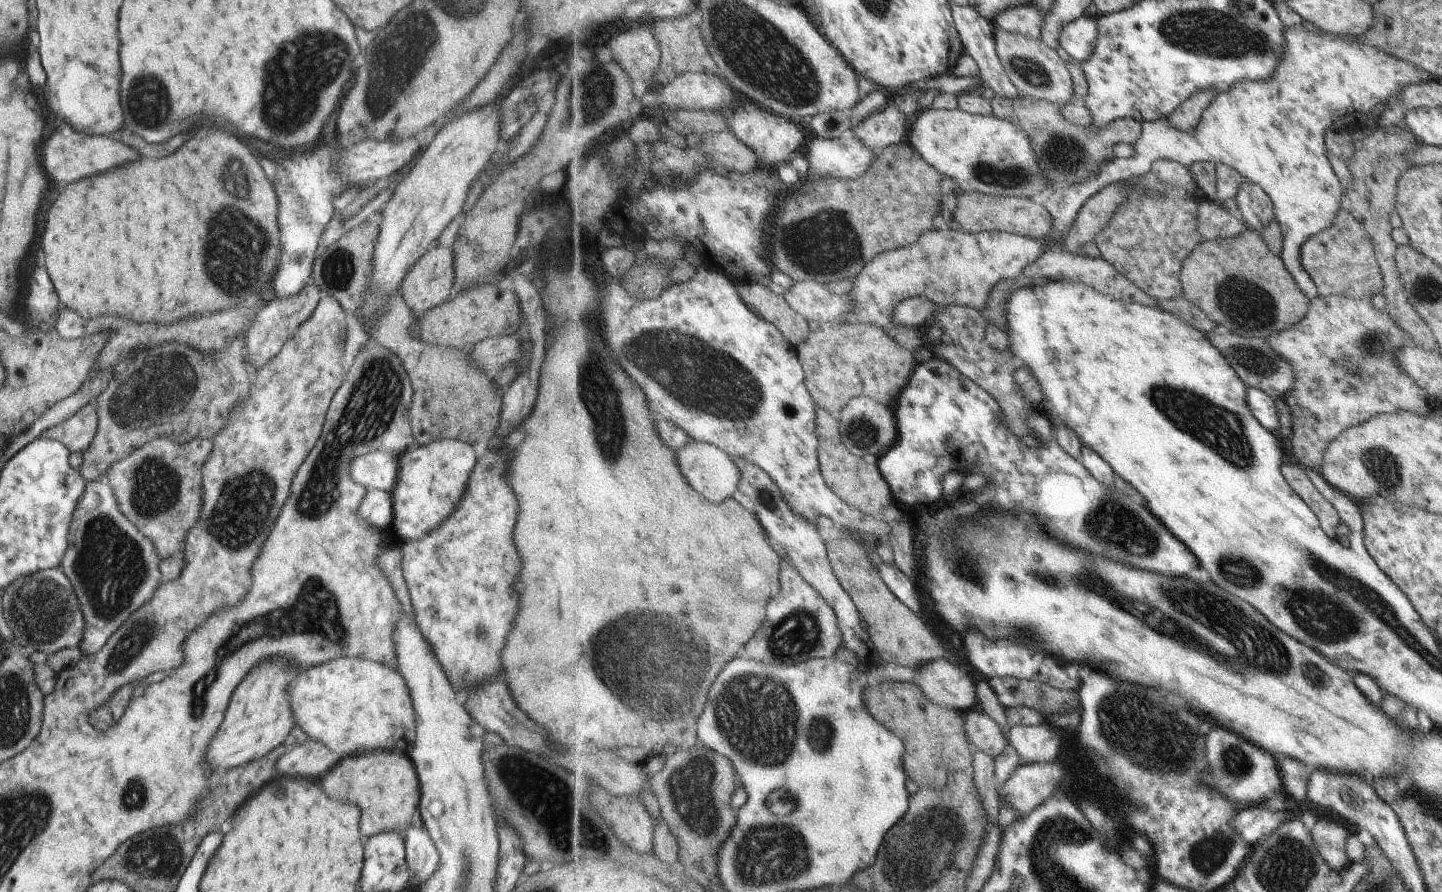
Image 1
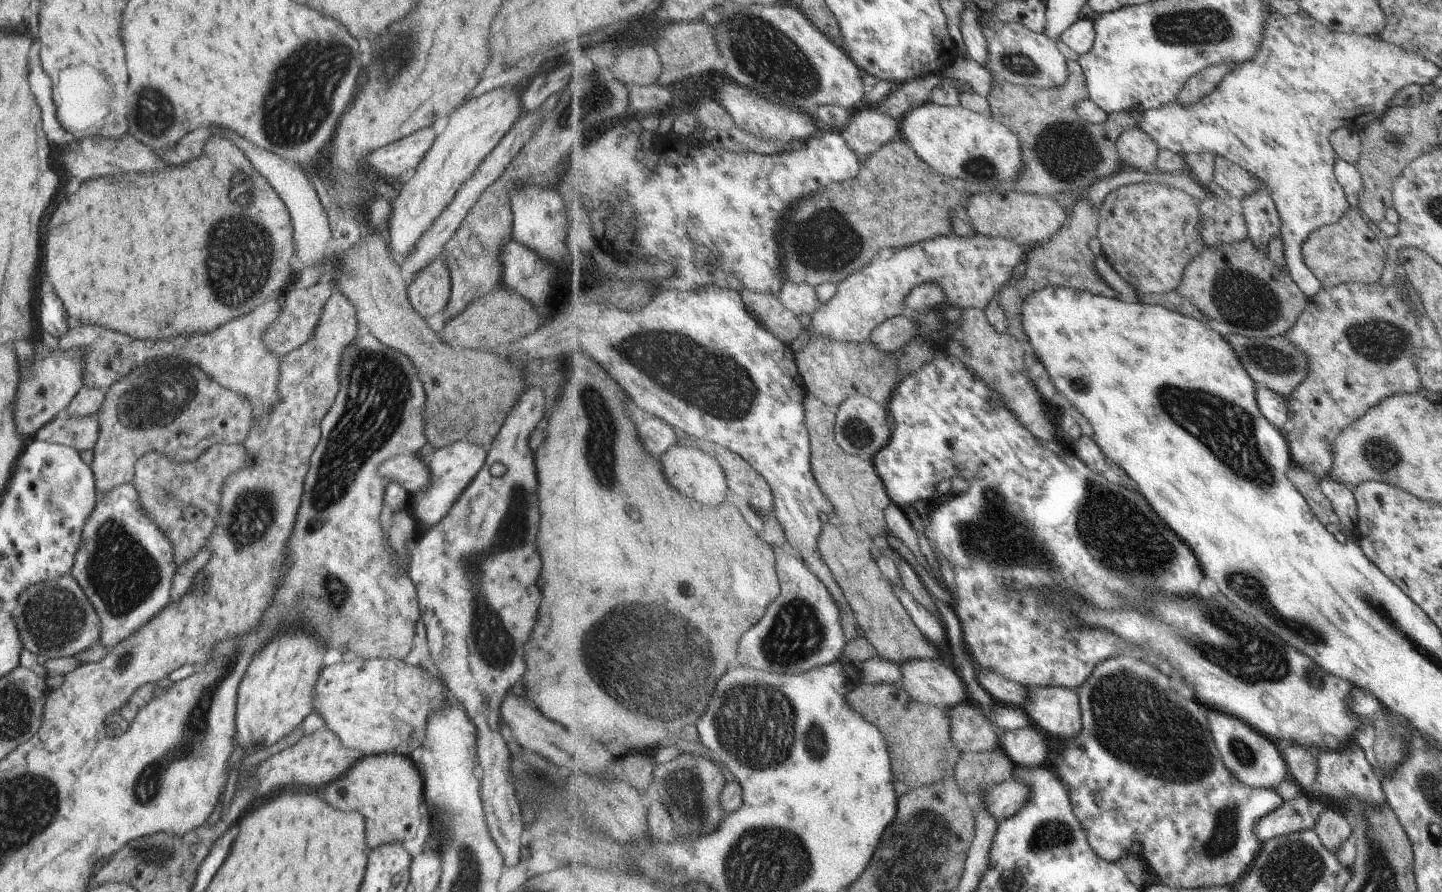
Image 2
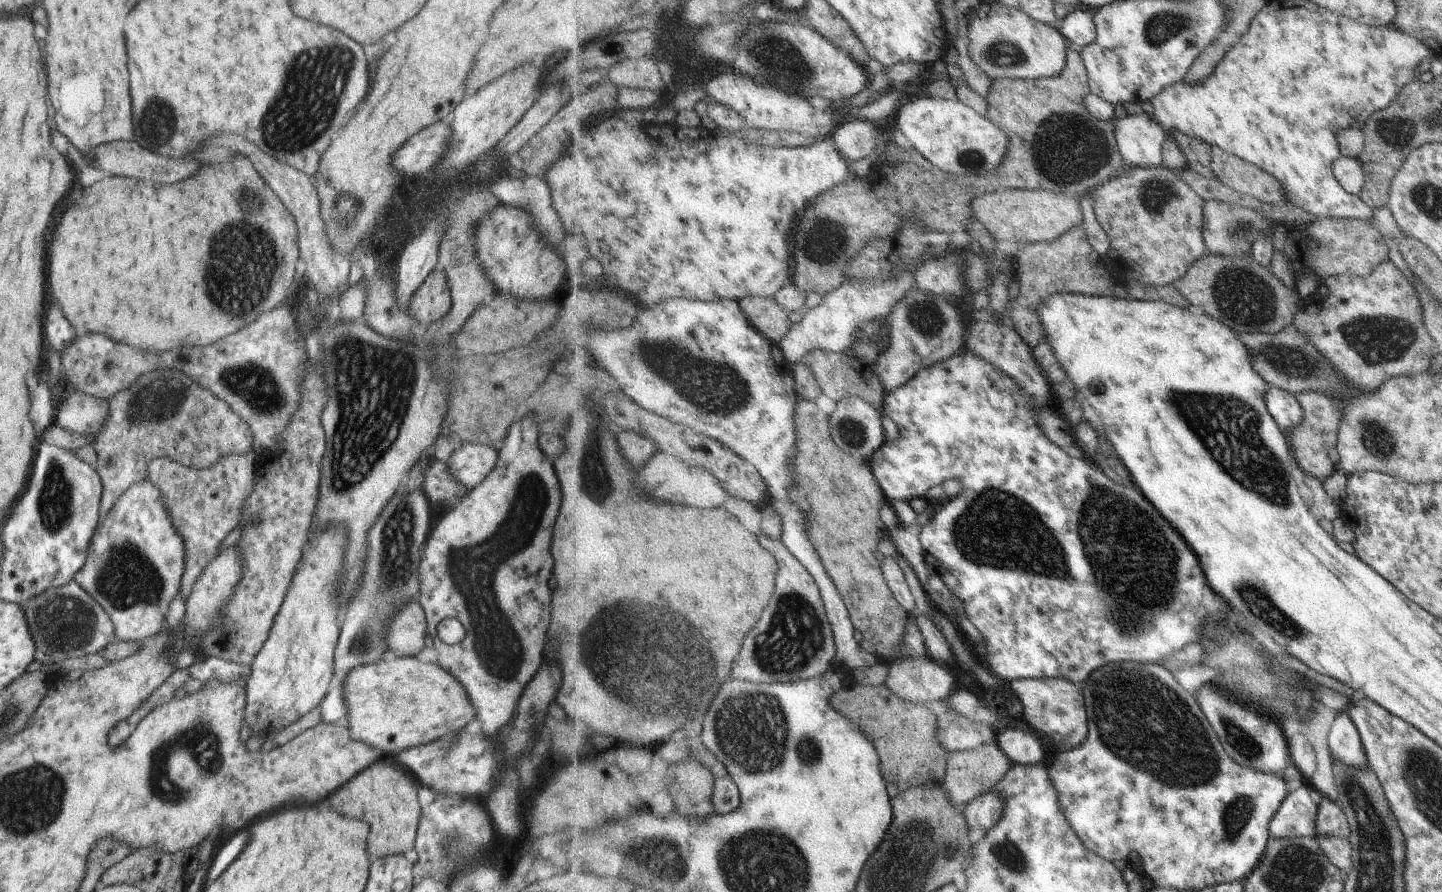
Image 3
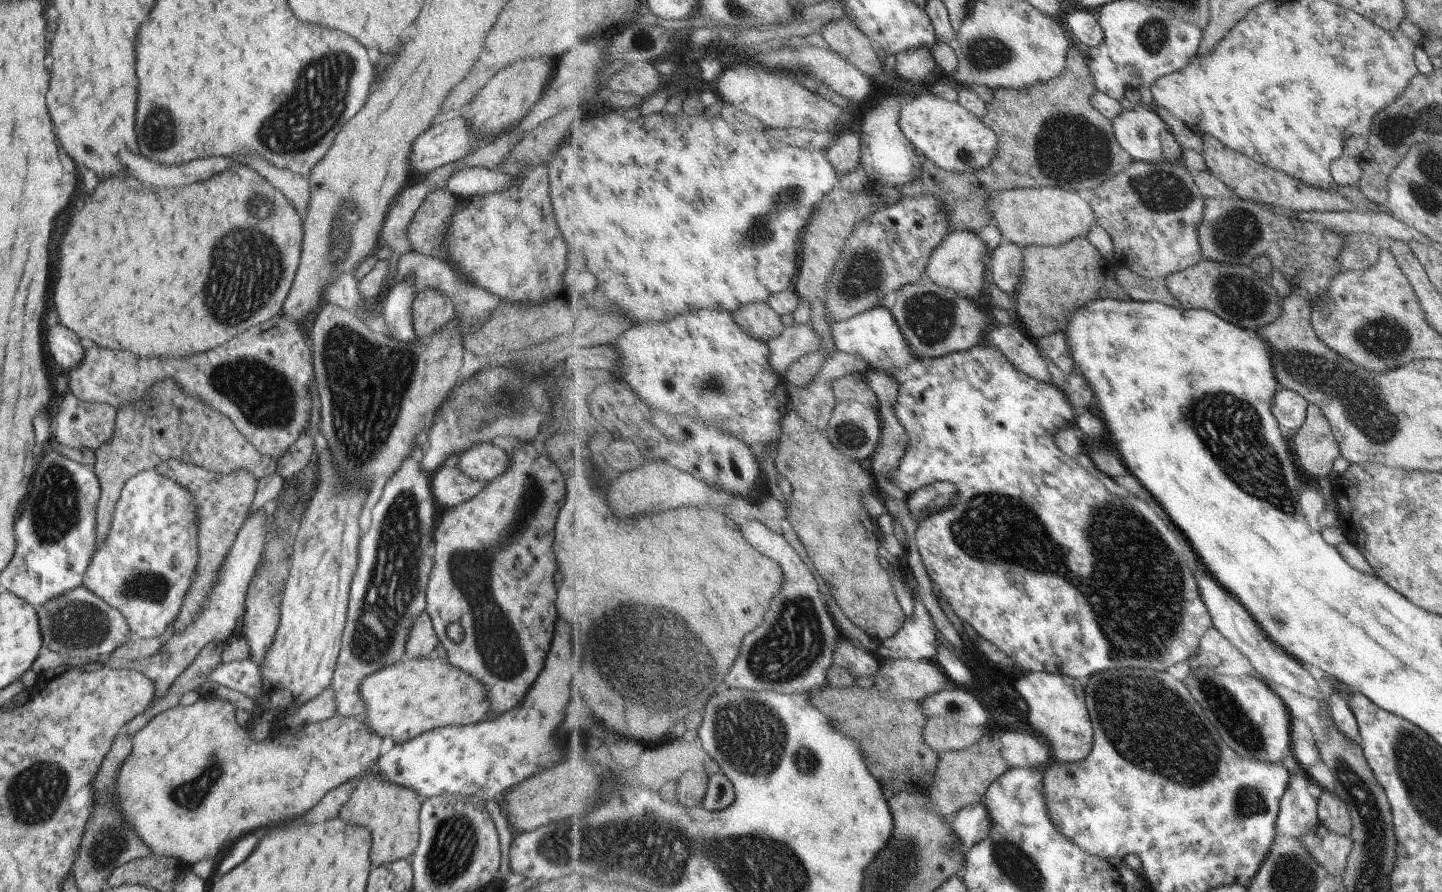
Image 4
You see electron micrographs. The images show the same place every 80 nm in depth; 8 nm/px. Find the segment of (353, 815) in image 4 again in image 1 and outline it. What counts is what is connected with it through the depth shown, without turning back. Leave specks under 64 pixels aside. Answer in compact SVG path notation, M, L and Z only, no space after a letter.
M379 749L342 756L335 767L321 776L321 788L329 798L353 803L360 810L358 827L363 839L389 831L403 835L413 818L419 816L415 814L420 797L416 770L409 755L399 750Z

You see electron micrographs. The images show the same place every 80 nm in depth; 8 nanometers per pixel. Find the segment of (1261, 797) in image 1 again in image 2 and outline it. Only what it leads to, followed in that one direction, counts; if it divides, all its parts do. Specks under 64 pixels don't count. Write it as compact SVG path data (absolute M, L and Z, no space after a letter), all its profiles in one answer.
M1211 710L1211 726L1217 748L1221 750L1228 771L1231 771L1239 782L1248 787L1275 789L1283 780L1285 761L1271 740L1267 740L1263 734L1255 732L1241 720L1235 720L1235 716L1225 716L1223 712L1215 710Z

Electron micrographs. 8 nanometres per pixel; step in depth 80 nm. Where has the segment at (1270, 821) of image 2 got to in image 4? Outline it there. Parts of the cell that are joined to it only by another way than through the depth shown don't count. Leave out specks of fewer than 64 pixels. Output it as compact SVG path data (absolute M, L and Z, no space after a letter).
M1297 766L1295 772L1289 776L1289 784L1284 788L1284 793L1281 795L1281 808L1279 809L1279 816L1277 816L1277 830L1283 836L1295 839L1306 833L1309 828L1313 828L1318 823L1316 817L1316 799L1309 794L1307 786L1311 782L1307 772Z

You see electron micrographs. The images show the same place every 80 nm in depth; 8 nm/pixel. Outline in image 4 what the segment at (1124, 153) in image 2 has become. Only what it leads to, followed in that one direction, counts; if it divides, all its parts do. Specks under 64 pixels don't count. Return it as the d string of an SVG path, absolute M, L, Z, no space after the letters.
M1140 106L1133 111L1124 110L1115 120L1114 129L1123 148L1131 154L1135 161L1159 162L1165 160L1162 134L1169 128L1165 120L1154 107L1147 110Z

